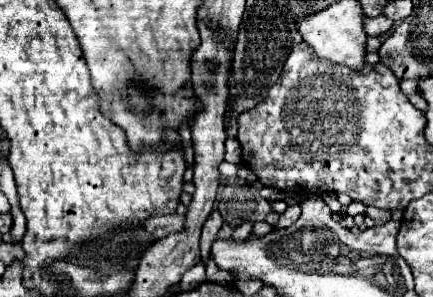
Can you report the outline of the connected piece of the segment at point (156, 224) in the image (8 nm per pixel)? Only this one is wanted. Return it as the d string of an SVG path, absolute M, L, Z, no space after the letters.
M155 214L155 216L149 216L141 228L145 232L153 234L155 238L165 238L169 232L183 228L183 216L179 216L179 214L167 214L167 216Z

